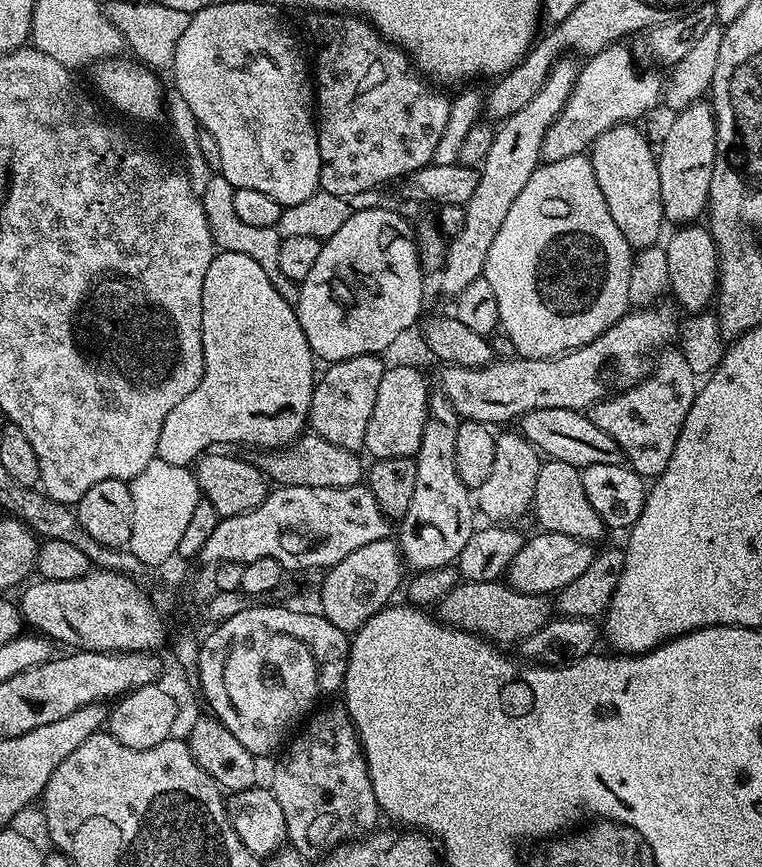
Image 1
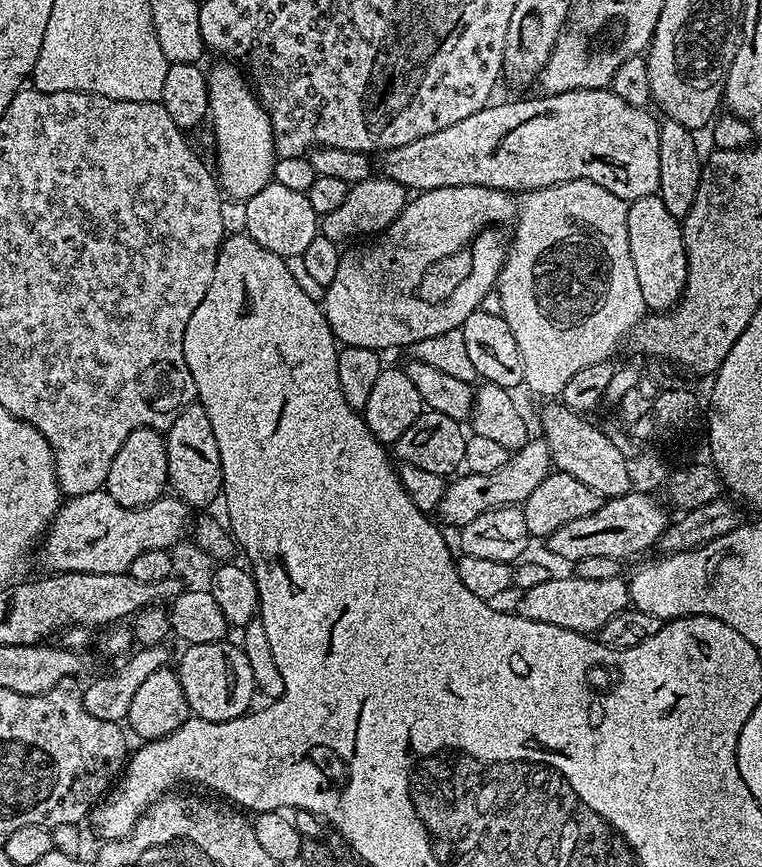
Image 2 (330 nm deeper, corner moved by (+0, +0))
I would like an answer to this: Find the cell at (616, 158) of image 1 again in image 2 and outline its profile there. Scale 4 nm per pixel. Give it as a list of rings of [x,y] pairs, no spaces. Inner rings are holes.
[[[660,195],[638,198],[628,204],[626,230],[630,238],[630,258],[638,274],[638,286],[642,286],[645,309],[666,312],[680,301],[686,286],[688,259],[684,245],[684,230],[681,221],[666,205]]]

